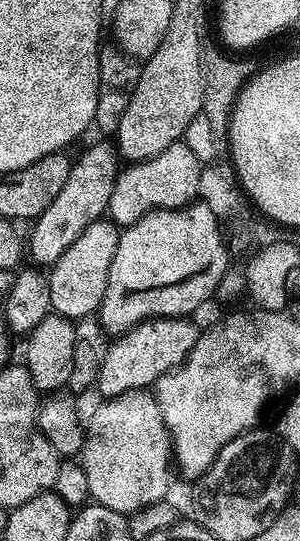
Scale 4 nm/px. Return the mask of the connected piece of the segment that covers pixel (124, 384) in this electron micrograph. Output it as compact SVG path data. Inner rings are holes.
M153 317L113 338L102 354L96 386L99 398L119 397L133 389L150 389L163 375L183 365L200 336L200 329L192 322L184 317Z

